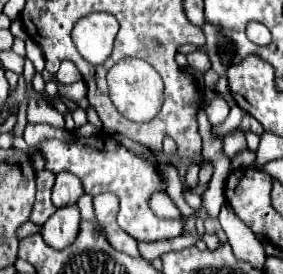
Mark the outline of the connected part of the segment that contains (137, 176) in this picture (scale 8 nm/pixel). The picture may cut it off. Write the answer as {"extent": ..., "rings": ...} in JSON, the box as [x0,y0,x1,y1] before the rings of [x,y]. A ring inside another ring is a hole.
{"extent":[40,134,184,242],"rings":[[[96,134],[92,138],[76,138],[70,144],[62,144],[58,140],[48,140],[40,146],[40,150],[46,156],[48,170],[52,170],[52,172],[66,170],[66,172],[76,174],[82,180],[86,194],[90,194],[90,196],[104,194],[104,192],[116,194],[120,198],[118,224],[122,230],[126,230],[138,242],[168,240],[168,238],[182,234],[184,220],[160,220],[154,216],[154,212],[148,206],[150,194],[164,188],[162,174],[158,170],[154,170],[154,166],[148,164],[146,160],[128,152],[114,138],[104,136],[104,134]]]}

